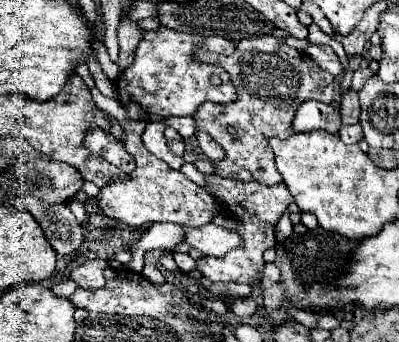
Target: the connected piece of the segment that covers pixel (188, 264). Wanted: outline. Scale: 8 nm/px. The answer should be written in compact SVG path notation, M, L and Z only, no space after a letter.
M172 252L172 258L176 260L176 264L178 264L178 268L180 268L180 272L184 272L184 274L188 274L190 270L194 270L196 266L196 262L188 256L188 254L182 254L182 252Z

